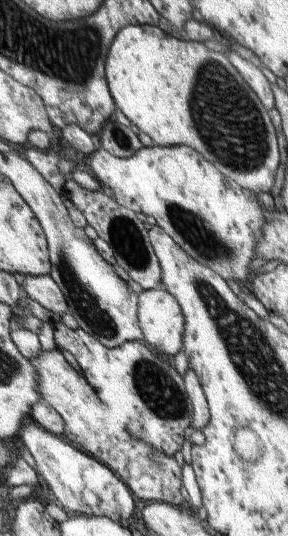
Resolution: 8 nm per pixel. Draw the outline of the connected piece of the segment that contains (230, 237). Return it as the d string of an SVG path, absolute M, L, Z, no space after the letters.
M185 145L143 147L129 158L114 157L101 149L92 152L87 158L85 162L90 168L90 173L94 174L101 187L106 185L112 190L110 195L117 204L136 214L154 217L156 225L160 226L182 250L193 260L212 268L212 271L224 281L248 283L254 274L248 268L252 258L255 258L256 242L262 236L265 220L263 207L254 193L240 187L234 180L225 178L218 168L202 158L196 150Z

